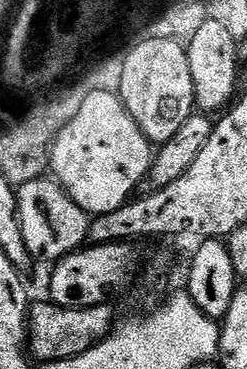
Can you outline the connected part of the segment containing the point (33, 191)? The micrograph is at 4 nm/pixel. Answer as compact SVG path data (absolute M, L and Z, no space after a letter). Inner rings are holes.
M44 178L18 185L19 221L25 234L25 246L36 261L50 256L62 258L88 243L87 232L91 229L92 217L54 179Z

